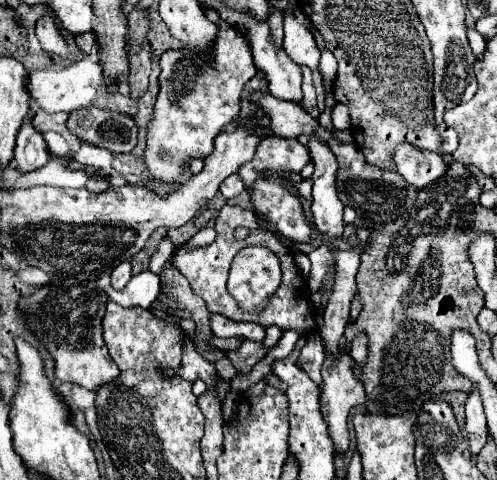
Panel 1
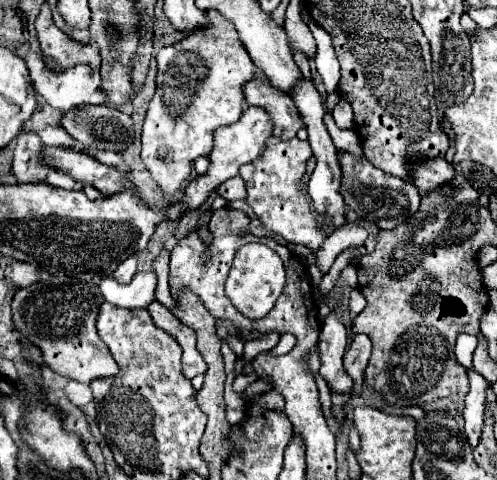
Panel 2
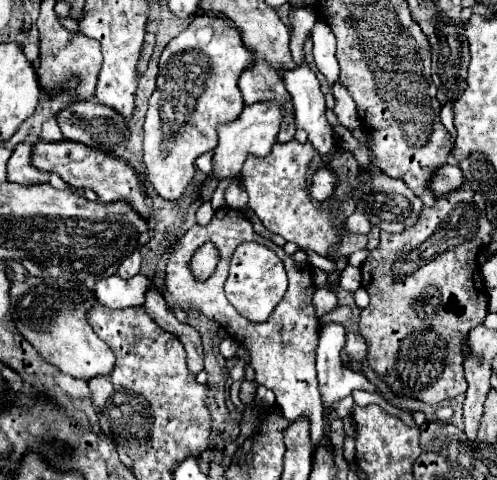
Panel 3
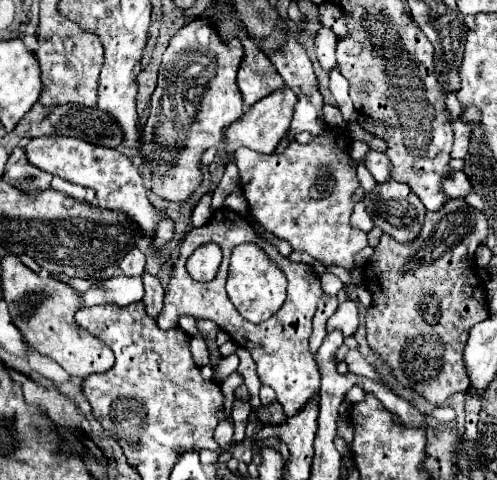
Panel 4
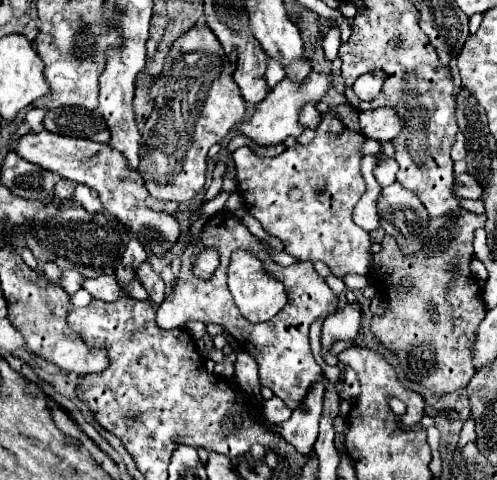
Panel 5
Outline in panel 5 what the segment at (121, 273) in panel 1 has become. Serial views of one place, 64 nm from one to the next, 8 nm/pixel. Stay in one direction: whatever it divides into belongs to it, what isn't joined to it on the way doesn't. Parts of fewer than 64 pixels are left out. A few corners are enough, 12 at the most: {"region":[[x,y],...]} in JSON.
{"region":[[130,238],[122,262],[134,270],[146,260],[146,250]]}

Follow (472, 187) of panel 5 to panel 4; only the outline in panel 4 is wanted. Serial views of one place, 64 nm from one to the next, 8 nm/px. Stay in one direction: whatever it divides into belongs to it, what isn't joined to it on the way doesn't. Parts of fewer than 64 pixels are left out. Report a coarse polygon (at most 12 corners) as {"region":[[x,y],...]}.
{"region":[[452,170],[444,182],[450,198],[466,198],[474,192],[464,172]]}

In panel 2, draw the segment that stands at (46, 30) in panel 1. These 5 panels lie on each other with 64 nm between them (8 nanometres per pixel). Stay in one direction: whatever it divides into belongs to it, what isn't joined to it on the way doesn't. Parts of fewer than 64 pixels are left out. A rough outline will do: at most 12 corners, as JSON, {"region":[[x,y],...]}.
{"region":[[44,2],[36,18],[48,70],[86,64],[100,70],[100,52],[64,34]]}

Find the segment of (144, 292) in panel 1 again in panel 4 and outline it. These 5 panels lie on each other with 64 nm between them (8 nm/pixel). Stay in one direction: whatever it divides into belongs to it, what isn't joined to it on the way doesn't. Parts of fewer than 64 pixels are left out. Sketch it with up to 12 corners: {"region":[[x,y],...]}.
{"region":[[114,276],[80,294],[84,306],[128,306],[144,298],[142,278]]}

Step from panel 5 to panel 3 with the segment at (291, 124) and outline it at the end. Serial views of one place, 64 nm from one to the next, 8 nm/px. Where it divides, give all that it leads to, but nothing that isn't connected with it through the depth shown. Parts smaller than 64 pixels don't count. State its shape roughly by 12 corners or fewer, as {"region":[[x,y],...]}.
{"region":[[246,106],[218,128],[216,178],[238,176],[248,152],[268,156],[284,108]]}

